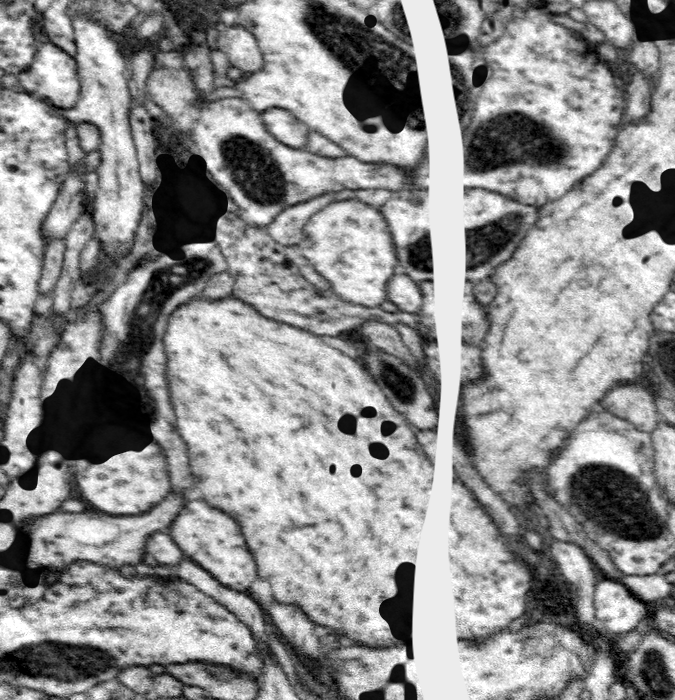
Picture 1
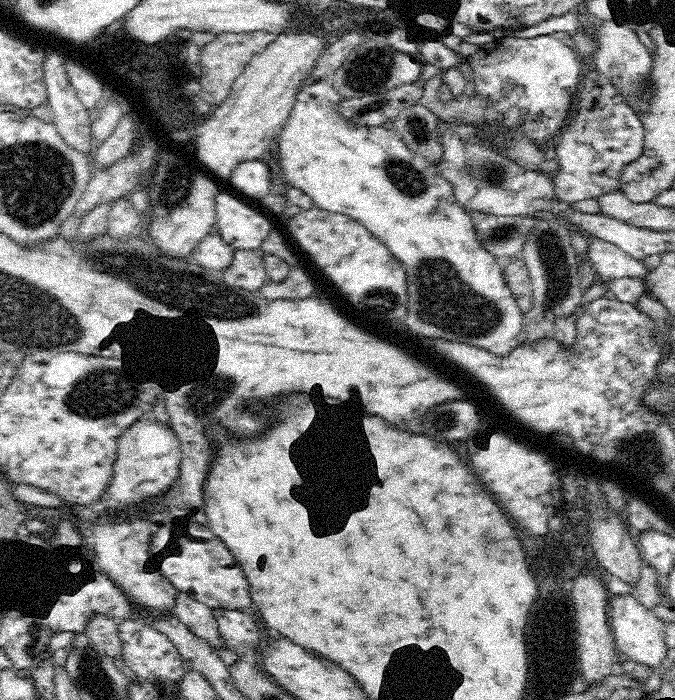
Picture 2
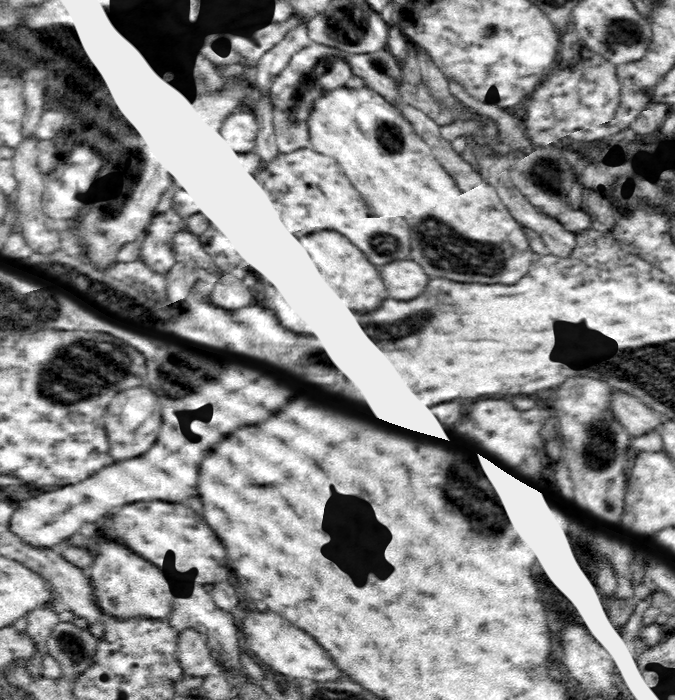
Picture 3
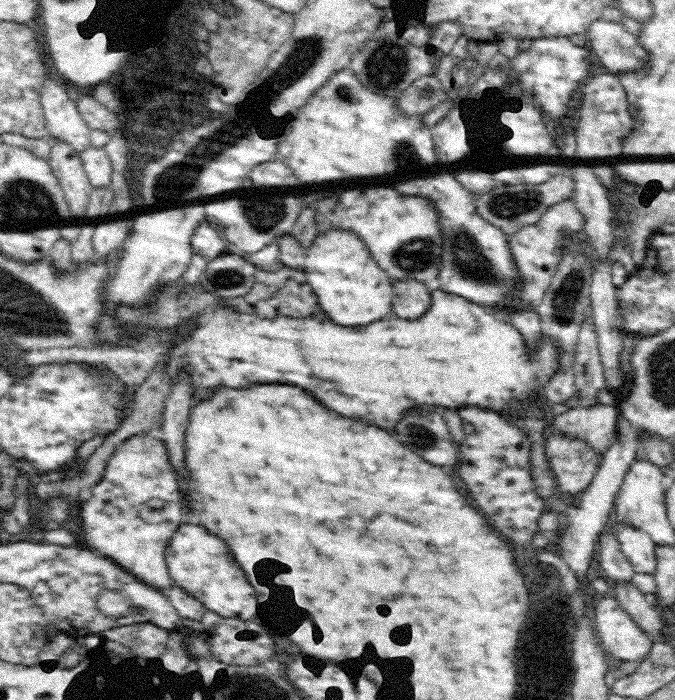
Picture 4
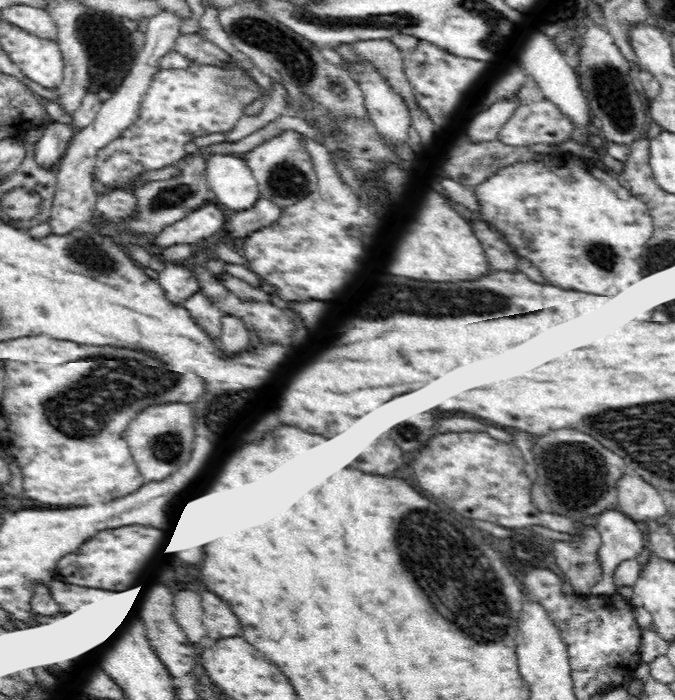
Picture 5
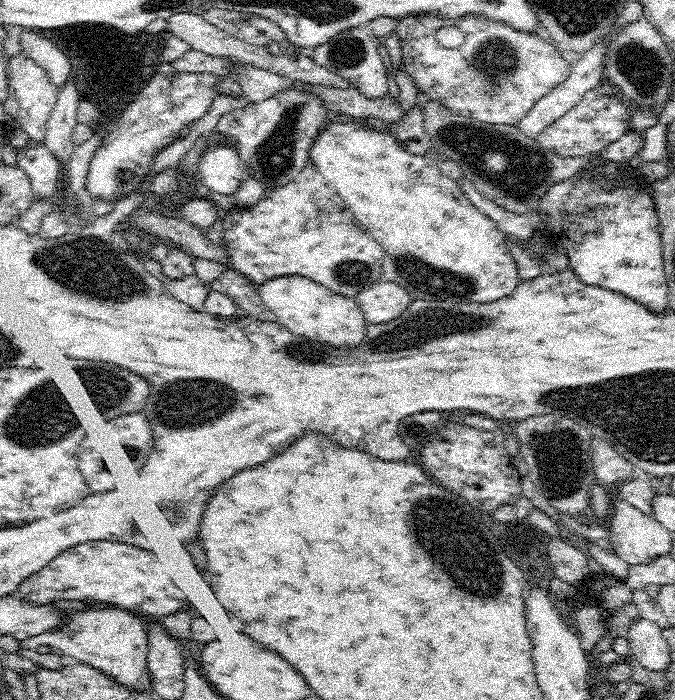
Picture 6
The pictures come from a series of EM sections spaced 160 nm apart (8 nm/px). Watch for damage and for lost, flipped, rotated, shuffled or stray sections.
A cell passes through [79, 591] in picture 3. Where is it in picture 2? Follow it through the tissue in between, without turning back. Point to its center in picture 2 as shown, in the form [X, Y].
[103, 632]

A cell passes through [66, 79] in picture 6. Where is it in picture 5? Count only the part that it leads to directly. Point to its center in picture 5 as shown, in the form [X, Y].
[37, 22]

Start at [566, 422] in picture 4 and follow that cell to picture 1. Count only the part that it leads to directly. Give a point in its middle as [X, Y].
[635, 404]

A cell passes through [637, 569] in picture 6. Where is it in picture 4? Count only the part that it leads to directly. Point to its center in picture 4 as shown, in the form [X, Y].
[637, 546]

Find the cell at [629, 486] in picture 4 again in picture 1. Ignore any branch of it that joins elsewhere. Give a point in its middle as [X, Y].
[674, 464]

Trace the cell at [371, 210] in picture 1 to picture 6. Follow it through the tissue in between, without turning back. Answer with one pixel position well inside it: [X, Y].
[300, 305]

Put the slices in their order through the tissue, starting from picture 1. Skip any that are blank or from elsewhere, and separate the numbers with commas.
1, 4, 2, 3, 6, 5

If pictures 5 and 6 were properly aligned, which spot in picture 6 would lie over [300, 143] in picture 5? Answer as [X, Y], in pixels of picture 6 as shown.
[282, 129]

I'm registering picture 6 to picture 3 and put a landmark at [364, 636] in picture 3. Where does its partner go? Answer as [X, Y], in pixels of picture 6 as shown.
[362, 662]

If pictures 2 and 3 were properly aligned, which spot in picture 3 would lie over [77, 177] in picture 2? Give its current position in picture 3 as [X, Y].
[4, 212]

